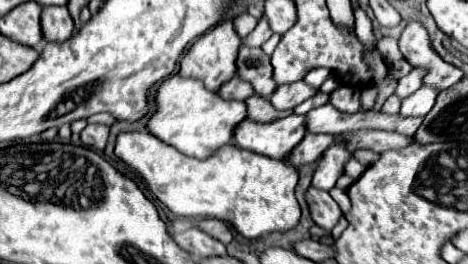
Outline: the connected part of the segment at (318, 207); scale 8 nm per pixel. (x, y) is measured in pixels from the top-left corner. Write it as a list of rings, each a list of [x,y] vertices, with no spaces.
[[[308,188],[304,198],[308,202],[312,220],[318,226],[322,226],[326,230],[332,230],[338,224],[338,218],[342,216],[342,212],[340,212],[338,204],[332,200],[332,196],[328,192],[322,192],[322,190],[316,190],[316,188]]]

